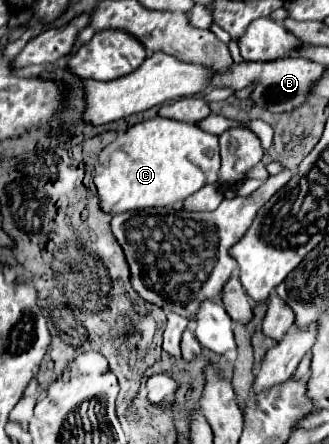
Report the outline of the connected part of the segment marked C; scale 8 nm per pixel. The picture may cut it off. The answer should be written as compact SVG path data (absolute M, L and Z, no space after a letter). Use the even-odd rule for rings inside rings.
M155 117L119 133L119 137L99 153L93 177L101 197L101 209L117 215L131 209L171 207L201 187L217 183L219 165L217 135L203 131L195 123Z

